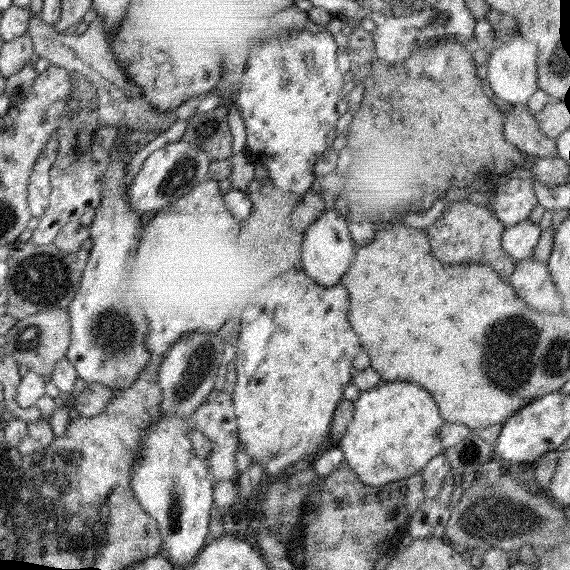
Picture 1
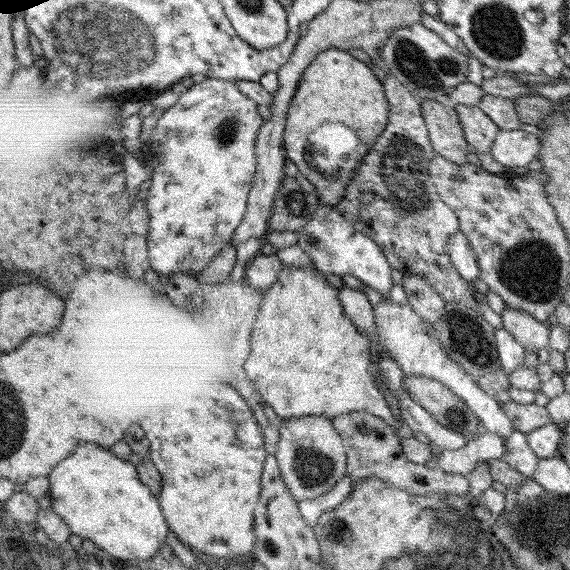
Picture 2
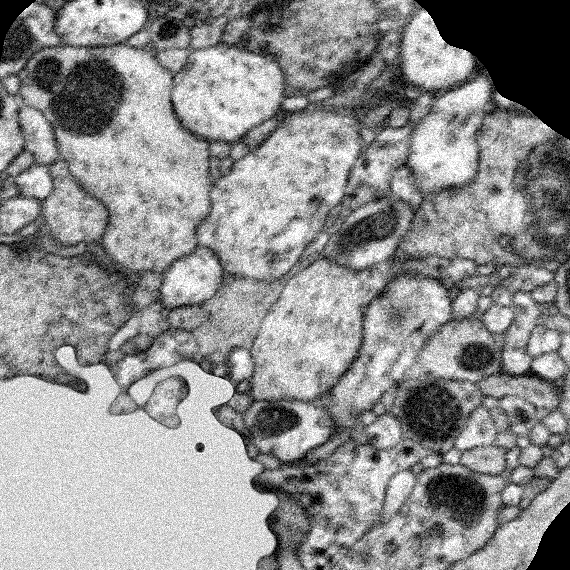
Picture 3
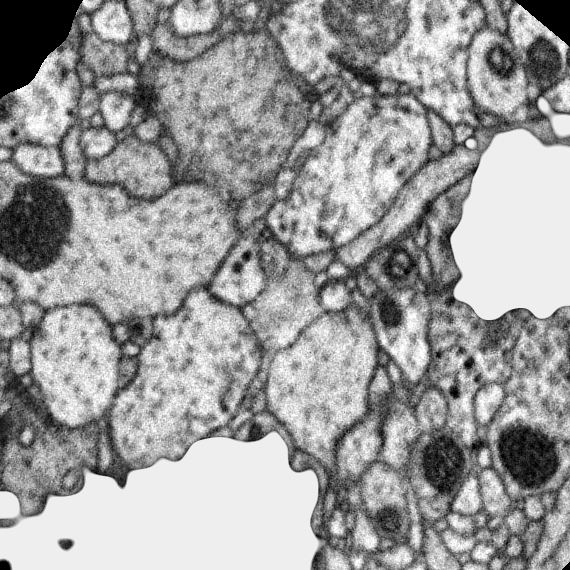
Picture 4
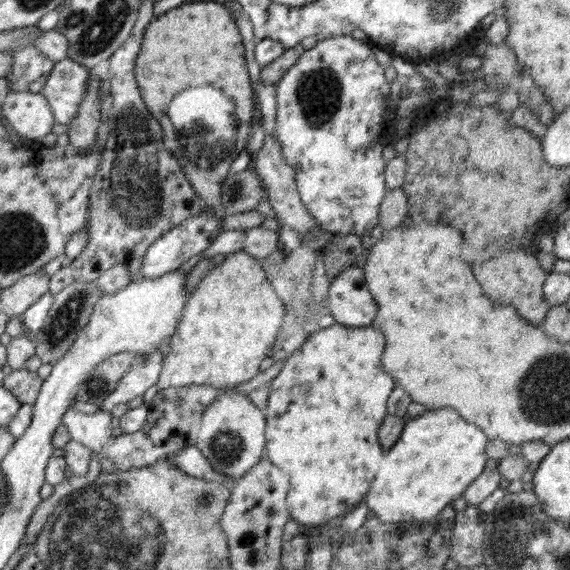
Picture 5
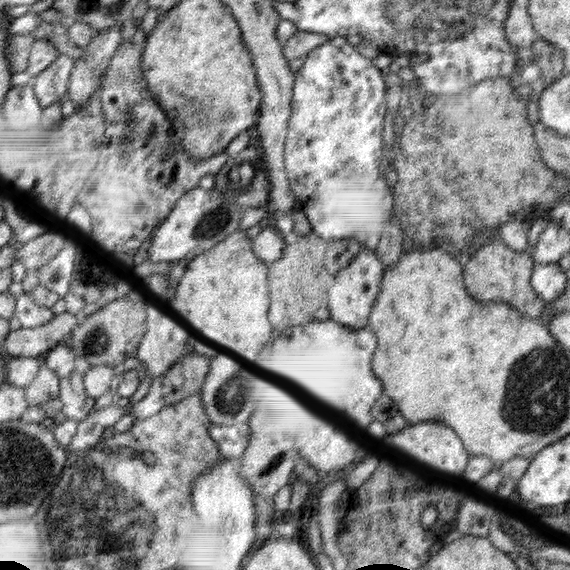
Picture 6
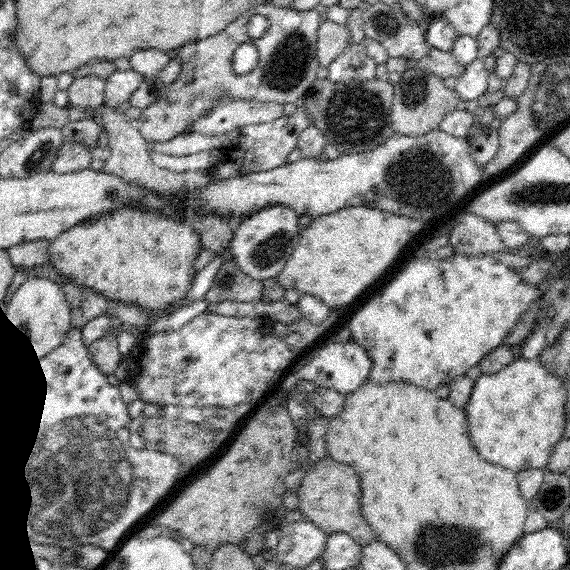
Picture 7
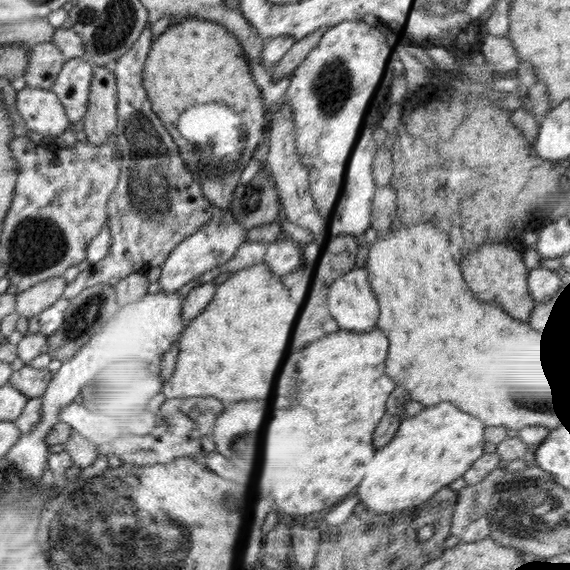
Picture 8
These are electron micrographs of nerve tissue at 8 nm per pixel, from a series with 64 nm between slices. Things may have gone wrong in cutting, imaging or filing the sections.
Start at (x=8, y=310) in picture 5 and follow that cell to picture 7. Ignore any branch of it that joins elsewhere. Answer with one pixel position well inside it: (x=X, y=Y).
(x=332, y=40)

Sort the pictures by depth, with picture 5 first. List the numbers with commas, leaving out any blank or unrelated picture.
5, 8, 2, 4, 6, 3, 1, 7

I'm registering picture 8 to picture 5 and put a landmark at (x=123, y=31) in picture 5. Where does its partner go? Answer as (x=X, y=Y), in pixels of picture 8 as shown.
(x=127, y=38)

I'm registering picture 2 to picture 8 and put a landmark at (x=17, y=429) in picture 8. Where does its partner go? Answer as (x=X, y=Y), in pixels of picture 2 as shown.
(x=538, y=466)

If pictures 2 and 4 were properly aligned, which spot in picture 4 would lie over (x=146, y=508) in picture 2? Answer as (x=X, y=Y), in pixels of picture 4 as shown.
(x=103, y=389)

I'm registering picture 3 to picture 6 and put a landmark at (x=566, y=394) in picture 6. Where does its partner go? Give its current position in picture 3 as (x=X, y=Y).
(x=66, y=81)

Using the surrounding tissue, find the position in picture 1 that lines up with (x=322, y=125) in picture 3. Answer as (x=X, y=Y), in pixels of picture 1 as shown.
(x=293, y=454)

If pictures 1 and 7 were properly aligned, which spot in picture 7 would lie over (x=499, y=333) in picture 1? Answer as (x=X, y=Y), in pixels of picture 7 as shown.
(x=427, y=533)

